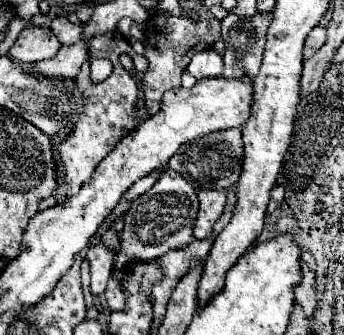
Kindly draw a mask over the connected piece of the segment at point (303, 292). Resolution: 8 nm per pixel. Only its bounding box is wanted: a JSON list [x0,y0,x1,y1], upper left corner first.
[295,252,317,316]

